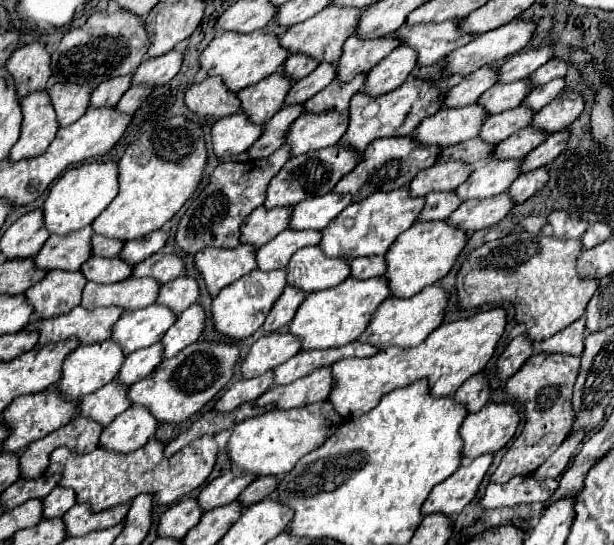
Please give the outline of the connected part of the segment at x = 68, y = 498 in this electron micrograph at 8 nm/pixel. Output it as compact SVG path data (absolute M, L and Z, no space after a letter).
M56 487L48 497L42 499L42 519L62 517L76 503L76 495L70 489Z

